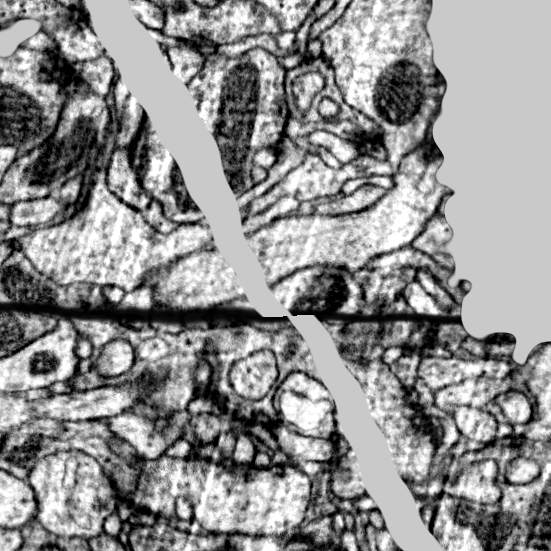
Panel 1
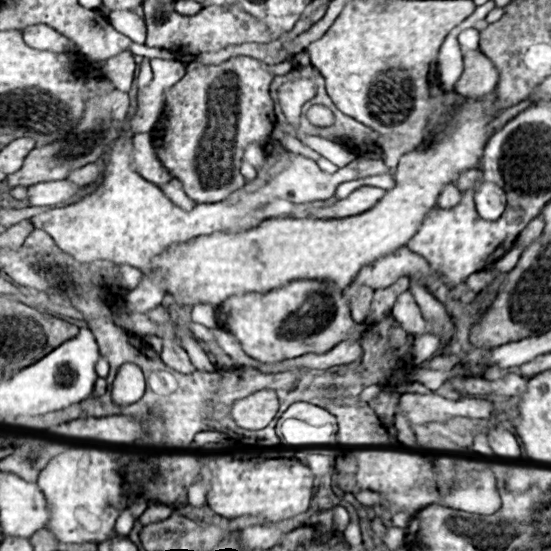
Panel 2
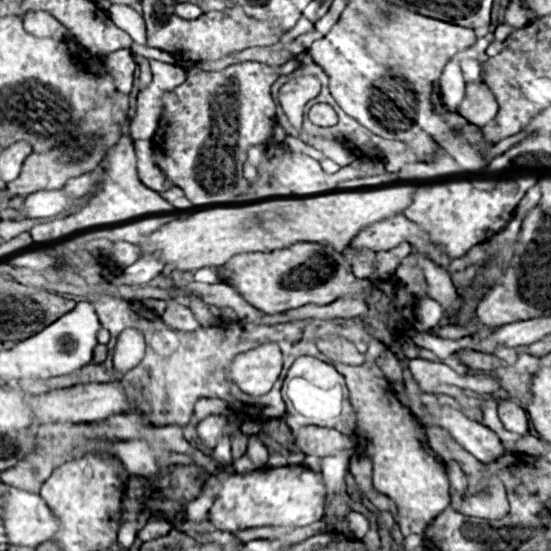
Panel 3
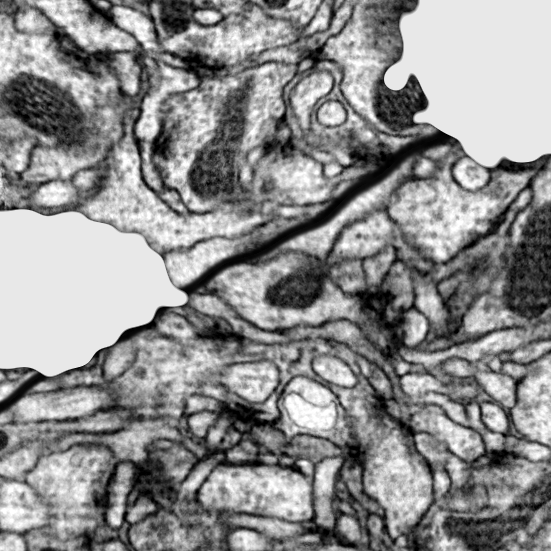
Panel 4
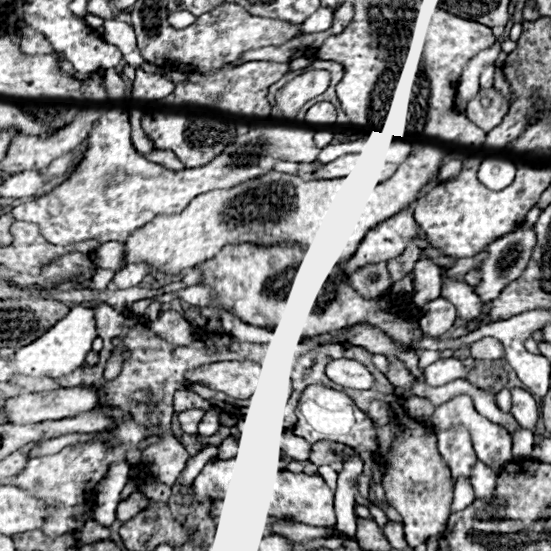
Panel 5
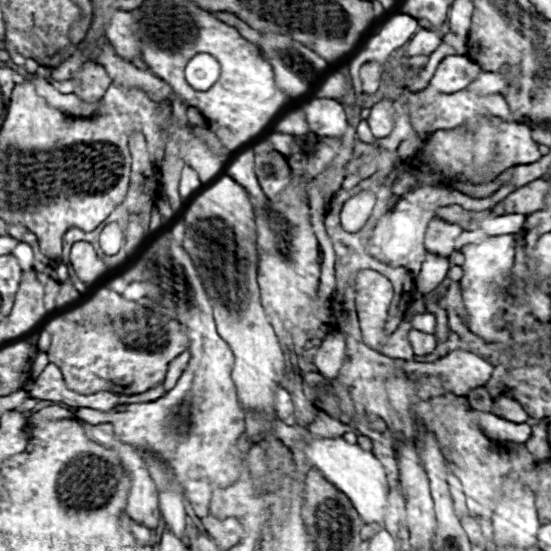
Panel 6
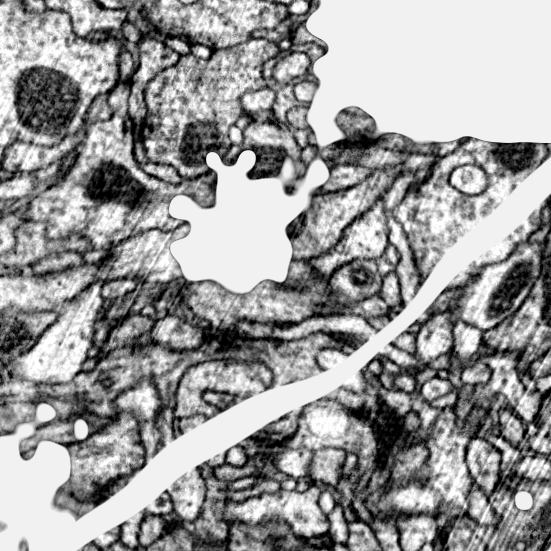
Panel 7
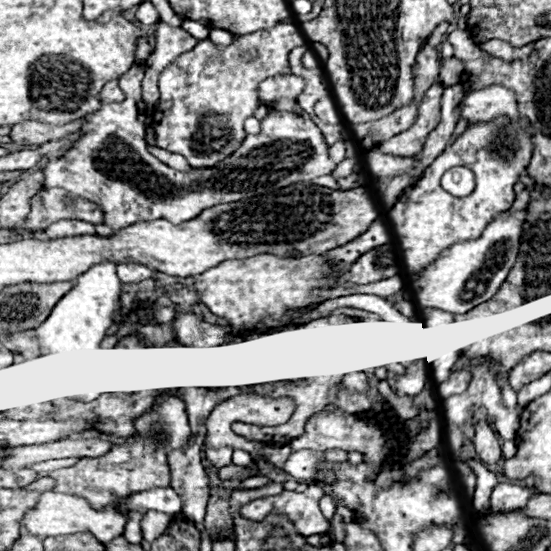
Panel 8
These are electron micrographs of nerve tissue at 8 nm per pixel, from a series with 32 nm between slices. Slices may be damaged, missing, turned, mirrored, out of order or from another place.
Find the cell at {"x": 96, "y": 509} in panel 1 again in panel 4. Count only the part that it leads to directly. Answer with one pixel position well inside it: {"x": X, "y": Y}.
{"x": 75, "y": 482}

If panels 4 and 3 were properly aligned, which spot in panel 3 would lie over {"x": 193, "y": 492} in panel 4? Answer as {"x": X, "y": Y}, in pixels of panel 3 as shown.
{"x": 205, "y": 511}

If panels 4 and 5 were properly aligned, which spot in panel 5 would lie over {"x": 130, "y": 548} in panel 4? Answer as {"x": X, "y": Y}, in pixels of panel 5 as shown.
{"x": 120, "y": 546}

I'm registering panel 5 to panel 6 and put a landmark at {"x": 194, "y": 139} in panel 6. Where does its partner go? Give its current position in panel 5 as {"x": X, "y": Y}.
{"x": 424, "y": 172}

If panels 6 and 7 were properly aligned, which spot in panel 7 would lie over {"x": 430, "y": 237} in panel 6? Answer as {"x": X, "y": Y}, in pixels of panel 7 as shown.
{"x": 325, "y": 455}

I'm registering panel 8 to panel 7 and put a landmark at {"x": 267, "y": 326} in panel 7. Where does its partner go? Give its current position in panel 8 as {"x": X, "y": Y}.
{"x": 286, "y": 315}

